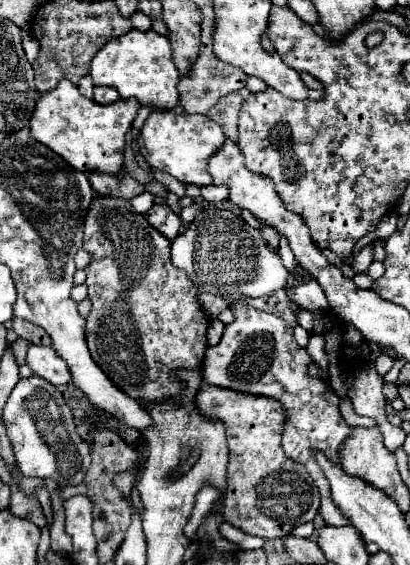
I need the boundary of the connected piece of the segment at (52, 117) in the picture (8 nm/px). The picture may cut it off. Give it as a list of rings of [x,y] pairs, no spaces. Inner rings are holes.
[[[66,79],[58,83],[54,91],[44,93],[30,119],[30,135],[42,141],[46,147],[54,149],[64,157],[76,171],[100,171],[106,175],[118,175],[124,165],[124,141],[126,133],[136,119],[140,109],[138,99],[120,99],[110,105],[98,105],[78,93],[78,87]]]

